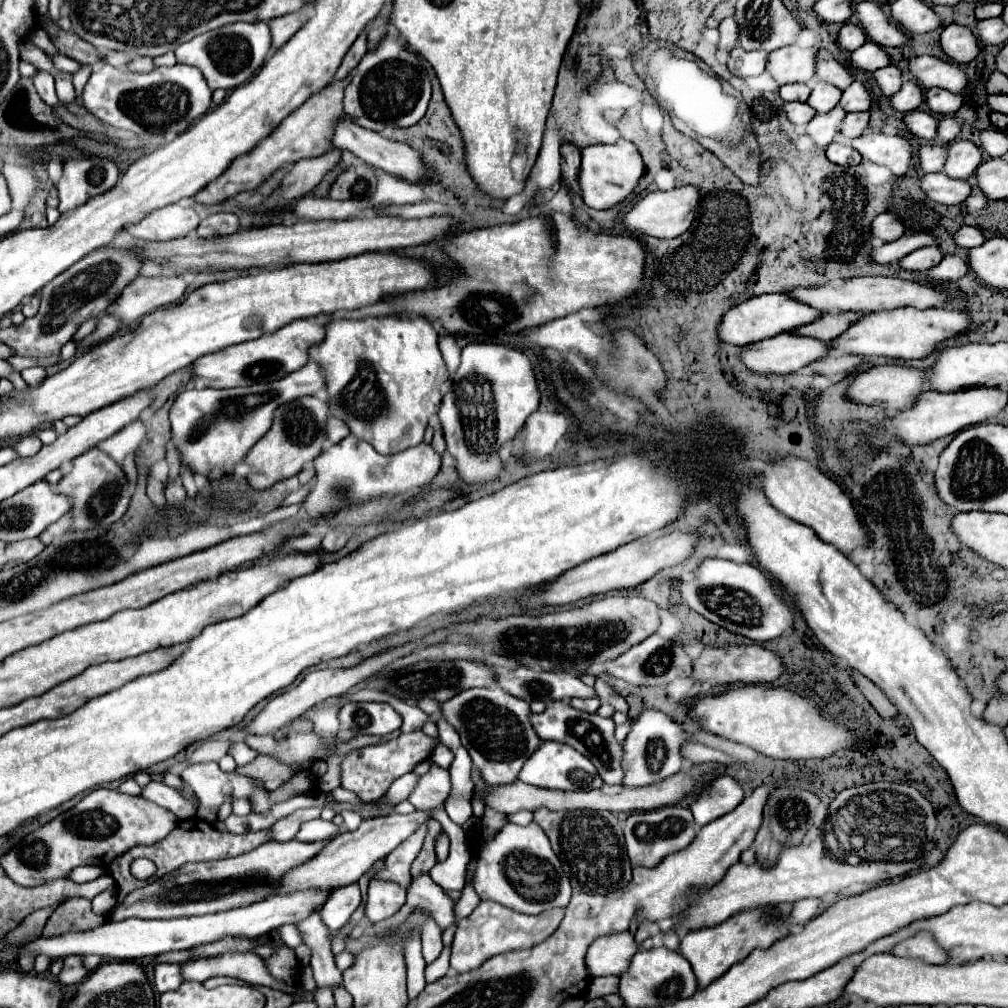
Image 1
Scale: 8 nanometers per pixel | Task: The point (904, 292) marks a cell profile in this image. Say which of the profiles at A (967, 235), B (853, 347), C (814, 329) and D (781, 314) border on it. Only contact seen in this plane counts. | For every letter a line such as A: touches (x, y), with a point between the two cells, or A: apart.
A: apart
B: touches (905, 306)
C: touches (845, 311)
D: touches (806, 303)

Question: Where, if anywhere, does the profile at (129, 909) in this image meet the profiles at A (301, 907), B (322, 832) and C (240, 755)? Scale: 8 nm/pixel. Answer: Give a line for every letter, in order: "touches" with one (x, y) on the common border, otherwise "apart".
A: touches (190, 915)
B: touches (308, 842)
C: apart

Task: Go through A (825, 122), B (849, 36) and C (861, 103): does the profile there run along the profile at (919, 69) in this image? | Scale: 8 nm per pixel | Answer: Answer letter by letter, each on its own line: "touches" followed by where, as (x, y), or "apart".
A: apart
B: apart
C: apart

